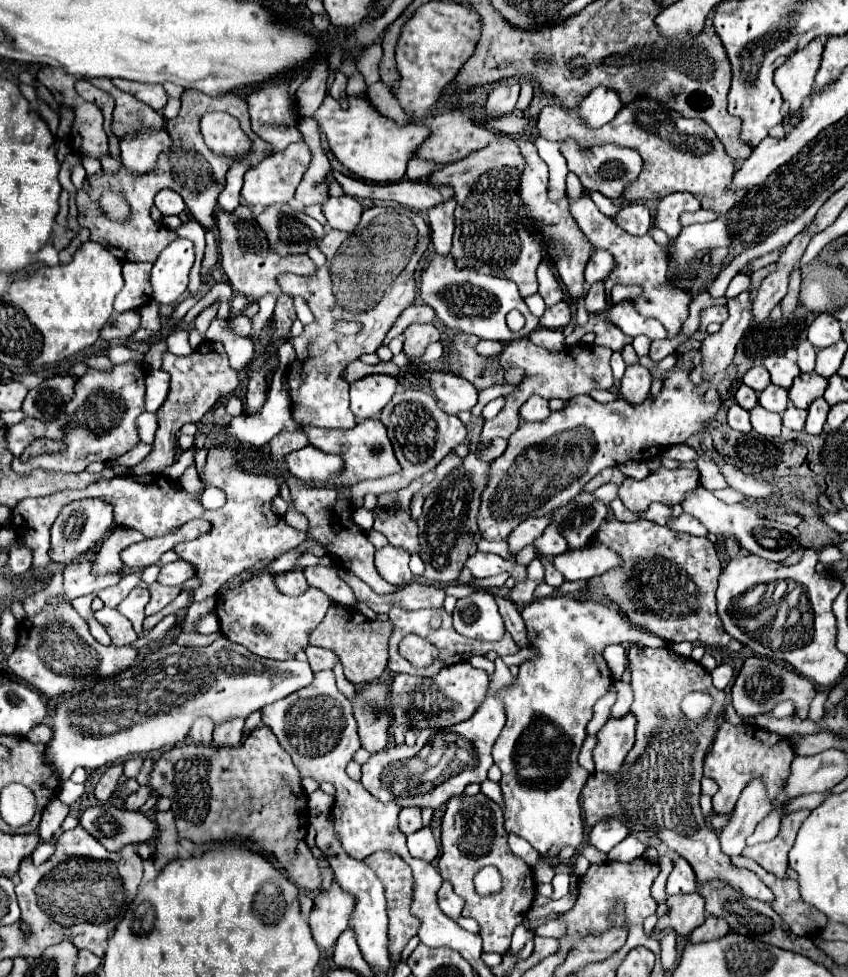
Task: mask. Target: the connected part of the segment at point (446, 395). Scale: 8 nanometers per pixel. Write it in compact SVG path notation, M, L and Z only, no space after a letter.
M433 371L433 373L427 373L425 381L429 385L433 385L431 389L435 391L435 397L437 397L437 401L445 413L457 415L459 411L473 409L477 403L475 385L469 383L467 379L459 377L459 375Z

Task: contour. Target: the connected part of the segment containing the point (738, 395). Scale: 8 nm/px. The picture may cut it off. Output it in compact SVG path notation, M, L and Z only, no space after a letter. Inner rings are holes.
M741 385L737 391L735 391L735 401L743 407L743 409L753 409L755 405L757 405L757 393L751 389L751 387L747 387L747 385Z

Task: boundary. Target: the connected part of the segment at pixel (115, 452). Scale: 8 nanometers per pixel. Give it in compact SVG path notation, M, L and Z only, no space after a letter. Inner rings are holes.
M131 361L123 363L123 365L115 365L107 373L89 369L83 377L77 379L75 395L73 395L71 403L67 405L65 415L57 417L57 423L41 423L37 419L23 419L17 425L13 425L13 427L7 429L7 449L13 453L11 469L17 475L29 475L33 469L43 469L43 471L49 471L49 473L79 473L79 471L83 471L93 461L109 461L109 459L115 459L115 457L127 453L129 449L133 449L139 443L135 419L145 411L145 407L143 407L143 395L145 395L145 369L139 367L139 365L135 365L135 363L131 363ZM37 437L61 439L61 441L67 443L67 449L63 453L41 455L41 457L35 457L35 459L27 461L27 463L21 463L19 455L23 453L23 447L31 445Z

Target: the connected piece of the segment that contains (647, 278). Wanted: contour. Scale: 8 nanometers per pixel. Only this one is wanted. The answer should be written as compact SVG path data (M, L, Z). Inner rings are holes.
M583 193L579 201L573 201L571 199L571 215L573 219L577 221L577 225L581 227L581 231L587 235L587 239L599 247L599 249L605 249L613 255L617 267L613 269L613 273L609 275L609 279L605 281L605 295L607 295L607 301L611 299L611 289L613 285L639 285L641 287L641 295L631 299L635 309L639 311L639 315L643 317L651 317L651 319L657 319L663 323L663 327L667 327L667 337L673 339L679 335L681 331L681 325L685 323L687 315L689 315L689 305L691 305L691 299L701 293L701 291L707 291L705 287L701 287L699 291L687 291L683 287L677 287L675 283L671 283L667 279L667 253L653 241L651 235L641 235L641 237L635 237L635 235L627 235L619 225L615 225L613 219L605 217L597 207L595 203Z

